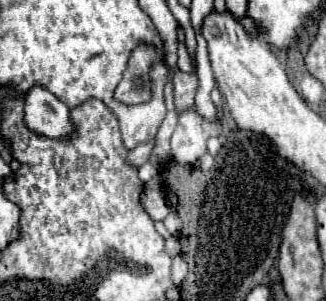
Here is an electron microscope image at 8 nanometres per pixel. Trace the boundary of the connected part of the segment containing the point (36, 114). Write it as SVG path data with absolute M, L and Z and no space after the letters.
M43 86L31 88L25 96L23 122L29 130L63 142L69 140L77 128L71 122L71 108L59 102L49 90L43 90Z

